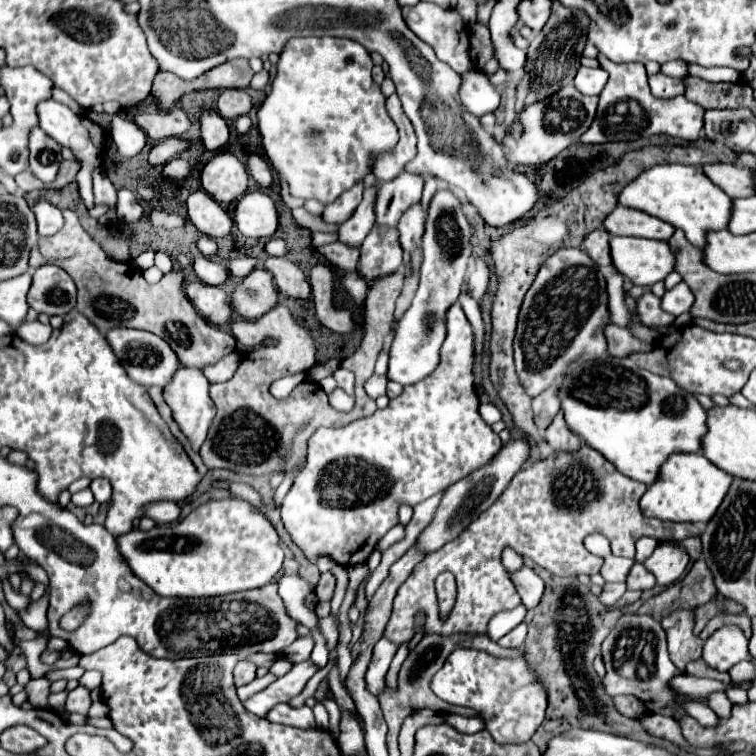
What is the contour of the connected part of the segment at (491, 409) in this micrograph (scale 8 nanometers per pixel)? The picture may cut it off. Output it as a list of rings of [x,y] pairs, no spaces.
[[[481,405],[481,417],[485,419],[485,423],[489,423],[489,425],[493,425],[493,423],[497,423],[497,421],[501,421],[501,411],[495,407],[495,405]]]

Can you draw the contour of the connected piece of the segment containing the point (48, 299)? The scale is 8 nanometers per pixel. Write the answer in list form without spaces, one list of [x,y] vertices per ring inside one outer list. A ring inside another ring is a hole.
[[[43,265],[33,273],[29,305],[37,313],[65,315],[75,307],[77,287],[73,279],[55,265]]]

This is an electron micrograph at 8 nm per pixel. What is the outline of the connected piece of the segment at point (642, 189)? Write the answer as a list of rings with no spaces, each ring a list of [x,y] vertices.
[[[665,163],[651,167],[649,171],[643,171],[641,177],[635,179],[635,183],[629,183],[625,191],[621,191],[619,203],[627,207],[641,205],[643,213],[649,213],[661,221],[671,223],[677,229],[683,229],[687,239],[699,249],[707,245],[709,231],[727,229],[733,207],[731,197],[725,191],[721,191],[721,187],[717,187],[703,173],[701,167],[681,163]]]

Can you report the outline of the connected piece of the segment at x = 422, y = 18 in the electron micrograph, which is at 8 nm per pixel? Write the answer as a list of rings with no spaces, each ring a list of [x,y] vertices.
[[[419,1],[413,7],[401,7],[401,15],[403,21],[407,23],[407,27],[427,45],[433,47],[433,51],[437,53],[437,57],[441,61],[445,61],[451,69],[455,69],[457,73],[467,73],[471,69],[471,55],[469,55],[469,29],[463,23],[461,15],[453,9],[445,11],[441,7],[437,7],[435,3],[425,3]]]

